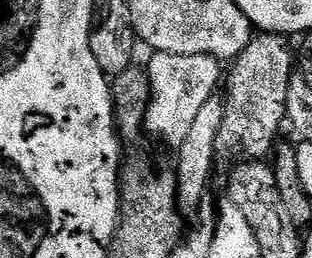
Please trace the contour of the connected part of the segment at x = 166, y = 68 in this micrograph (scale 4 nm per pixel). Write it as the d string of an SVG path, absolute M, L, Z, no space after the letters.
M151 54L146 72L152 97L148 100L148 110L144 116L144 129L152 132L160 141L178 147L190 131L194 118L202 108L202 103L216 92L216 84L222 81L222 65L214 57L206 55Z

